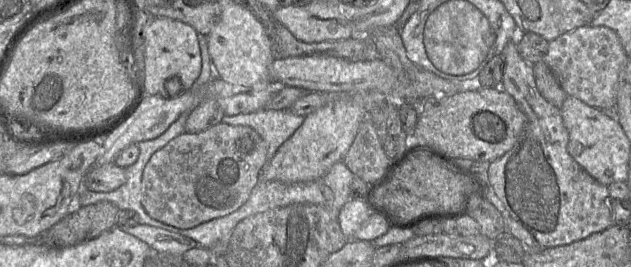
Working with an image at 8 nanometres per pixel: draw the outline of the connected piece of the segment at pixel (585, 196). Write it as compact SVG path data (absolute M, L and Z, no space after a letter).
M516 26L516 34L509 41L504 50L502 52L503 57L503 76L502 81L500 84L500 88L510 94L519 109L525 114L526 116L526 125L521 133L521 135L516 140L514 146L506 152L503 156L497 158L496 160L490 162L485 167L479 167L484 172L485 180L487 183L492 187L496 196L501 200L505 209L507 210L508 214L512 219L518 222L524 229L532 234L535 240L543 247L543 248L553 248L556 246L563 246L568 245L573 242L585 239L589 237L591 234L601 232L610 226L613 225L613 213L612 213L612 198L609 195L607 186L599 183L595 180L592 176L590 176L569 154L567 150L568 141L569 141L569 134L568 130L566 129L563 119L561 116L560 108L553 106L549 103L546 99L542 97L540 92L537 89L534 73L533 73L533 65L527 63L519 54L517 49L517 43L519 42L523 33L517 28Z

